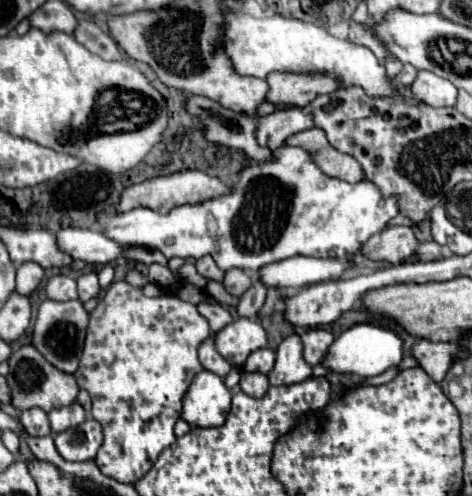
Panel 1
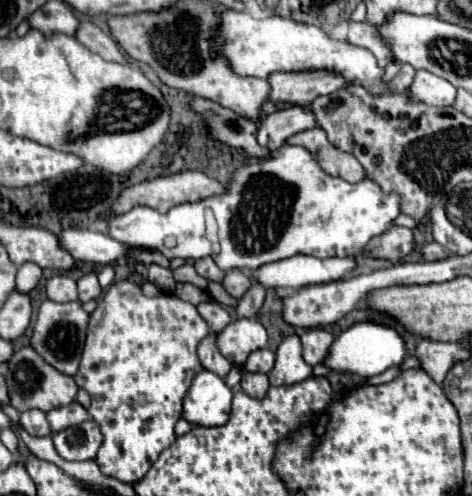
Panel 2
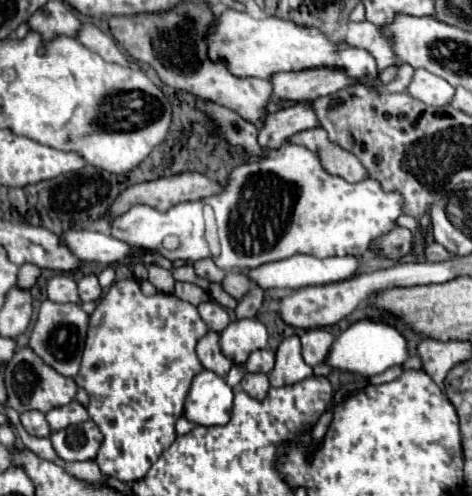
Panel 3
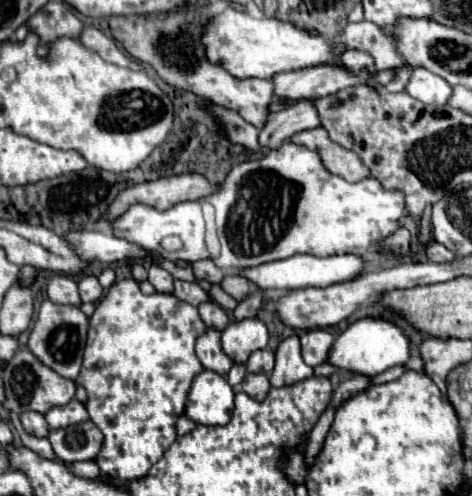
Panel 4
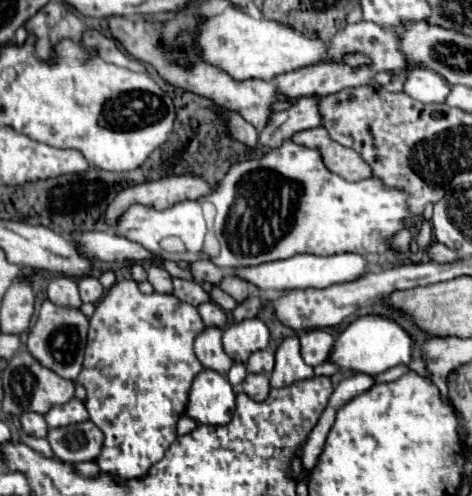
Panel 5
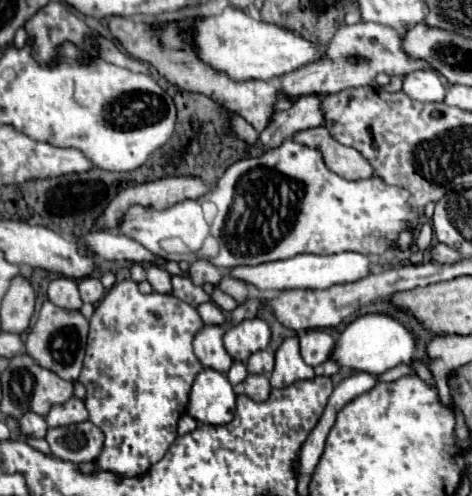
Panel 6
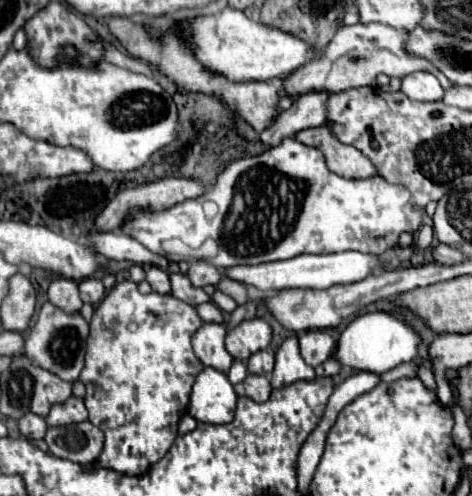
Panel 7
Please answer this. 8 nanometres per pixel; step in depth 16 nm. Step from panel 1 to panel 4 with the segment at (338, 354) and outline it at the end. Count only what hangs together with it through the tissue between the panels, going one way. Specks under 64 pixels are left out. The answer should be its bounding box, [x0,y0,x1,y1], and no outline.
[328,316,410,376]

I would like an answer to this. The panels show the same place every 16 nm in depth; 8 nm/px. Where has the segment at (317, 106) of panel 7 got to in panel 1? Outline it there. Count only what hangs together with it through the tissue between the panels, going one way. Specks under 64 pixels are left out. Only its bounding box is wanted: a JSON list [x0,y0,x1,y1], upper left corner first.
[256,106,314,150]

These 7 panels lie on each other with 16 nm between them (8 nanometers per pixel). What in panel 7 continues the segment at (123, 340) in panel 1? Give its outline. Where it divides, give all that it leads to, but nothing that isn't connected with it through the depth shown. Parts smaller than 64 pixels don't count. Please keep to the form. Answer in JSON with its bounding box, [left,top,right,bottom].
[80,280,204,476]

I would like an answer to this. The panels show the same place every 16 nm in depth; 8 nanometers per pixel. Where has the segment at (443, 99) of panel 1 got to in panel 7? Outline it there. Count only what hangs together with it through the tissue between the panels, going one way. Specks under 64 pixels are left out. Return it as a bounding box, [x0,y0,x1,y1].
[400,72,444,102]

